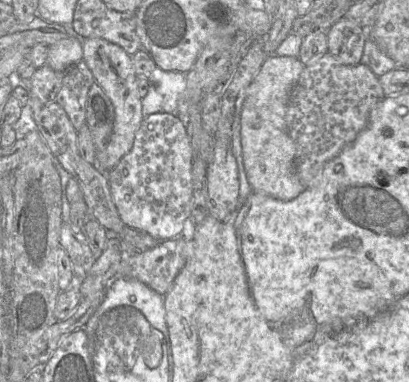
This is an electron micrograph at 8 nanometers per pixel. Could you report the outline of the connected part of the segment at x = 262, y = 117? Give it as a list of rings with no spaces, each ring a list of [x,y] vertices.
[[[268,55],[249,86],[241,111],[243,161],[254,192],[281,201],[299,196],[304,186],[295,170],[295,145],[286,129],[289,94],[304,69],[298,57]]]

